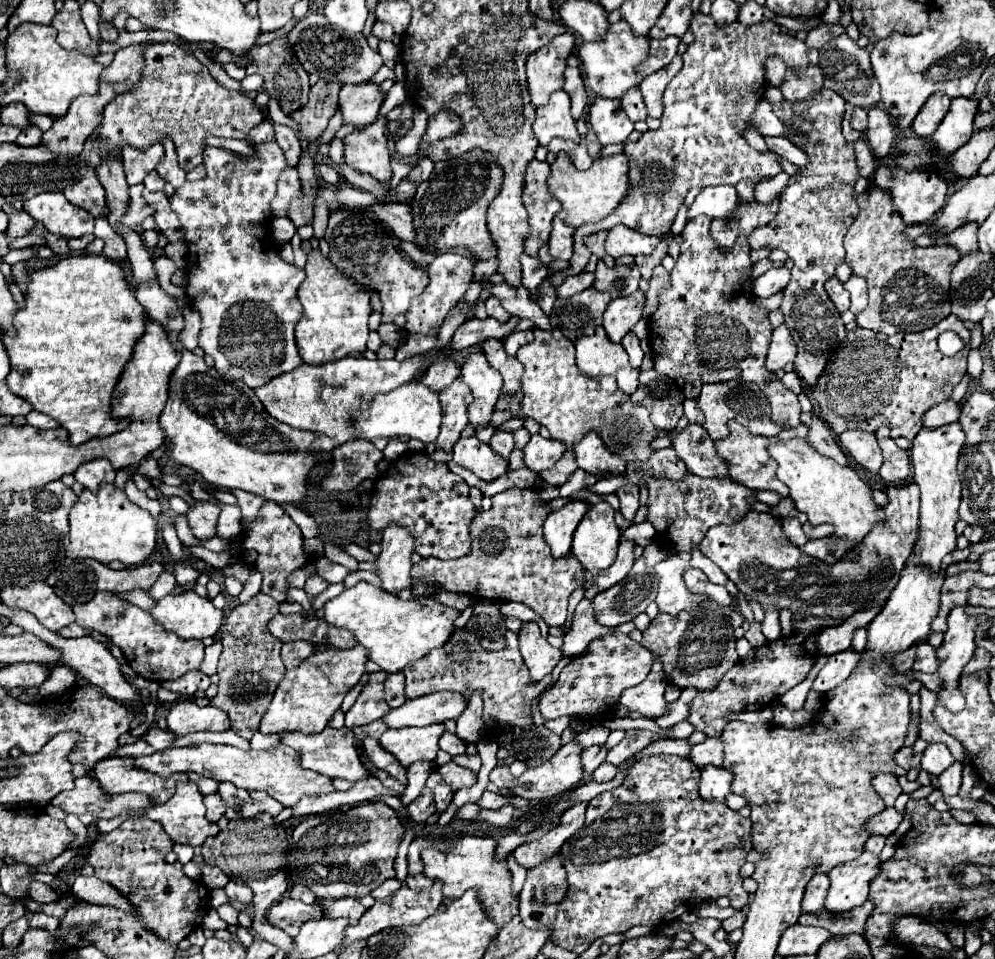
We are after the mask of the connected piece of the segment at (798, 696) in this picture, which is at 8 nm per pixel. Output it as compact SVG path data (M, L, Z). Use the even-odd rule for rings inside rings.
M819 654L818 658L816 656L815 664L806 679L781 696L779 698L780 703L792 711L802 709L813 681L829 658L830 656L823 656L822 654Z

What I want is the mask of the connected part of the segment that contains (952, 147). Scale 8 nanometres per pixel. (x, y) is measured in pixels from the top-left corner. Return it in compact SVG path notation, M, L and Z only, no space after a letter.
M953 98L951 108L943 122L939 124L937 132L931 136L937 144L937 148L943 154L953 154L957 148L967 144L967 140L973 136L973 118L977 114L977 100L971 98Z

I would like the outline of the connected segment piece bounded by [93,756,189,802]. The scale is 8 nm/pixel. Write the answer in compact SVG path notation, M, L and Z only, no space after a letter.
M109 756L107 760L95 764L93 774L105 792L111 794L141 792L159 802L167 802L175 794L177 780L181 782L189 780L187 774L175 774L169 780L157 778L153 772L135 768L133 758L119 758L119 756Z

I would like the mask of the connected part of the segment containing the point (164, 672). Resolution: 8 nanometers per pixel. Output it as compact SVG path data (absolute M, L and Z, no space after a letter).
M99 592L97 596L93 596L93 600L73 606L73 612L77 616L75 622L79 626L93 628L111 638L115 646L123 650L127 664L145 680L157 680L157 682L177 680L185 672L197 670L203 662L205 646L201 644L201 640L185 640L175 632L165 630L149 612L137 608L127 600L121 600L113 592Z

